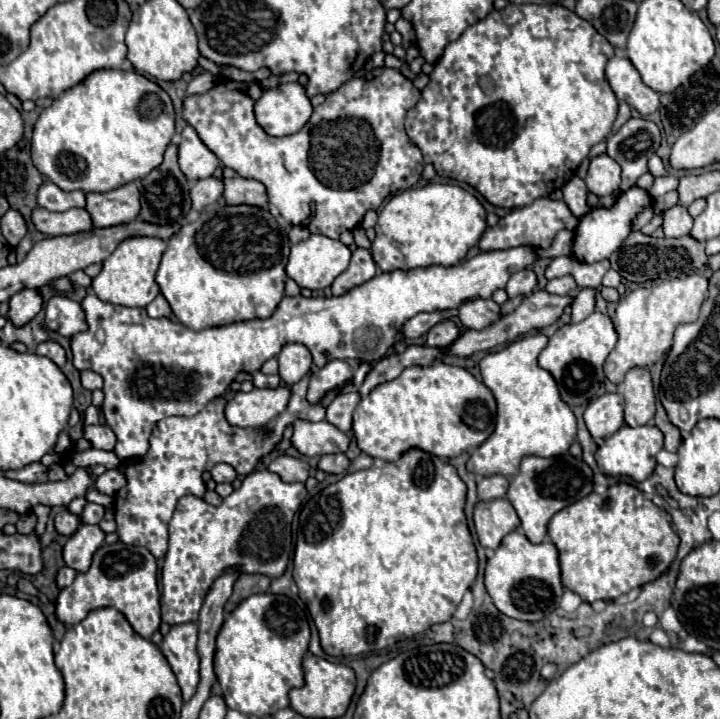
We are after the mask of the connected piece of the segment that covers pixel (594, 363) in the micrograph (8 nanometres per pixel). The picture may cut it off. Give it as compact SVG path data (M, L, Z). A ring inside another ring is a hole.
M594 311L592 315L588 315L580 323L562 325L550 337L546 349L538 357L538 363L540 363L540 367L544 367L552 373L552 377L558 383L562 399L570 407L588 405L596 397L596 391L600 389L600 385L604 381L602 363L608 357L608 353L614 349L616 339L618 339L618 335L616 335L612 319L604 313L598 313L598 311Z

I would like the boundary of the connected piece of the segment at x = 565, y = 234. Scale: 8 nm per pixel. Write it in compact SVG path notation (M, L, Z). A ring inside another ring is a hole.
M562 229L558 233L558 239L550 245L550 251L540 251L540 257L552 259L552 257L560 257L560 255L570 255L572 253L572 231Z

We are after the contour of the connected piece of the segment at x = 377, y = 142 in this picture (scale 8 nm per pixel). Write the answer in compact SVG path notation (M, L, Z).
M380 69L382 73L374 75L374 79L350 79L342 83L322 105L318 105L316 115L312 115L312 119L298 133L288 137L272 137L256 123L254 103L262 95L258 81L218 81L206 93L188 95L182 105L182 119L196 129L198 137L226 167L234 169L240 177L260 181L266 187L268 203L272 203L290 225L304 223L310 211L314 211L316 217L308 229L312 233L338 239L340 233L358 227L364 213L368 209L378 209L388 195L416 185L424 167L420 149L404 131L406 113L418 103L420 91L398 69Z

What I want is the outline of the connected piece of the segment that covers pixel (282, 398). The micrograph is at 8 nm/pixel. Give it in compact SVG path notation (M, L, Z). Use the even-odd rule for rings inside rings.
M254 387L252 391L244 393L238 391L224 409L226 421L234 427L254 427L258 429L260 425L268 425L272 417L280 415L290 399L290 391L286 387L276 387L276 389L258 389Z

